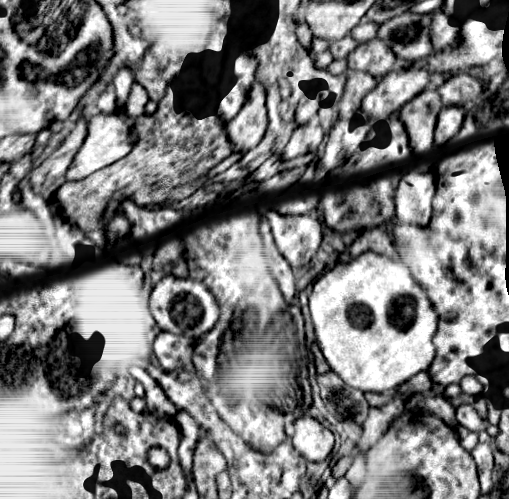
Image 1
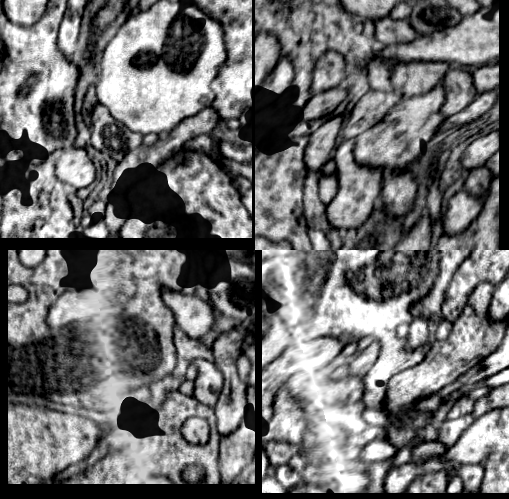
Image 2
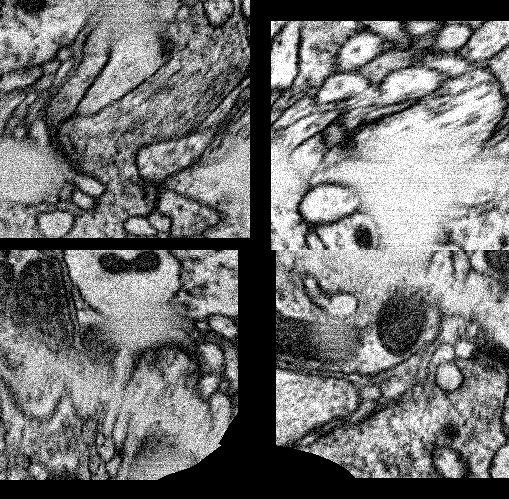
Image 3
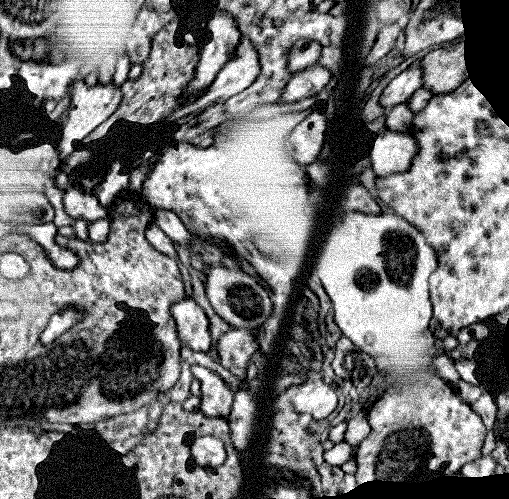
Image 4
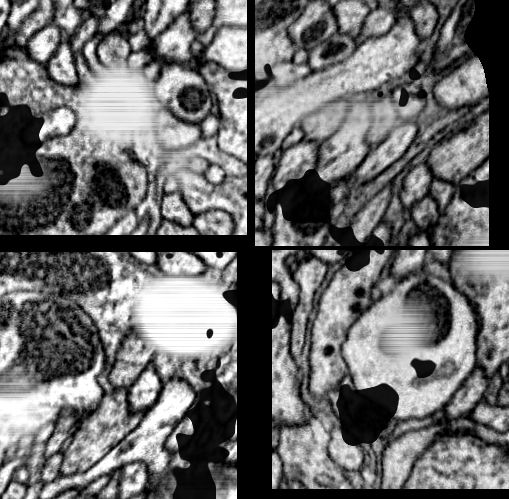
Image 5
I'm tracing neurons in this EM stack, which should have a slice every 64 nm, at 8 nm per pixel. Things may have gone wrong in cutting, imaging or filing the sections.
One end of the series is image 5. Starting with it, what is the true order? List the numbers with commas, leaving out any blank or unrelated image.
5, 2, 4, 1, 3

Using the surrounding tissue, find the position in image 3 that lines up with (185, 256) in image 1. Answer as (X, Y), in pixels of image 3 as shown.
(205, 231)

